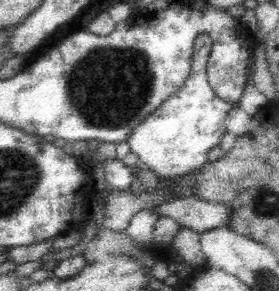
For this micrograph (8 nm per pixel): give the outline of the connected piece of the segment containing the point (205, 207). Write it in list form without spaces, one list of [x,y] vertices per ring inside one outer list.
[[[195,197],[167,200],[152,206],[161,219],[172,219],[182,228],[199,234],[226,227],[229,224],[228,206],[209,203]]]

